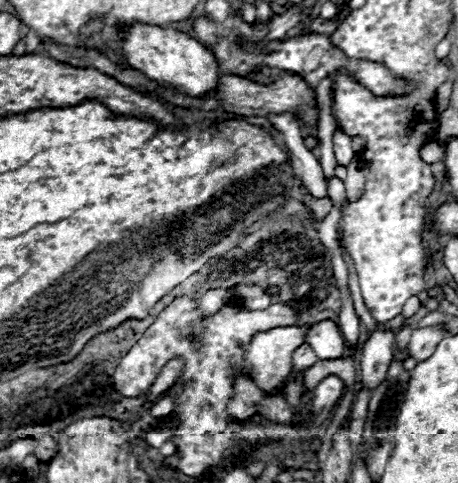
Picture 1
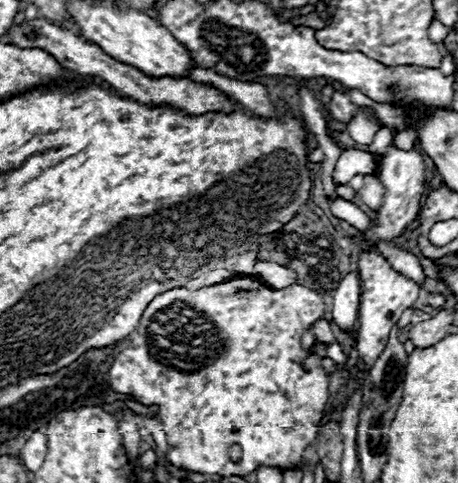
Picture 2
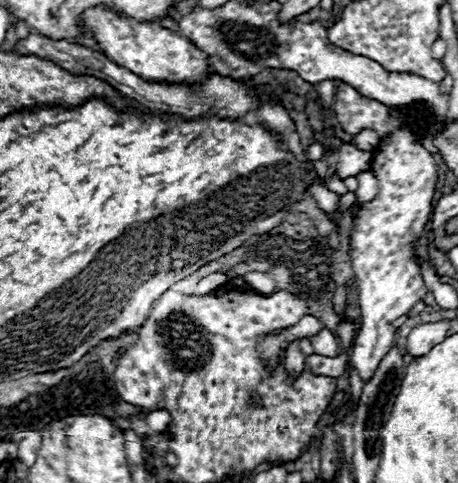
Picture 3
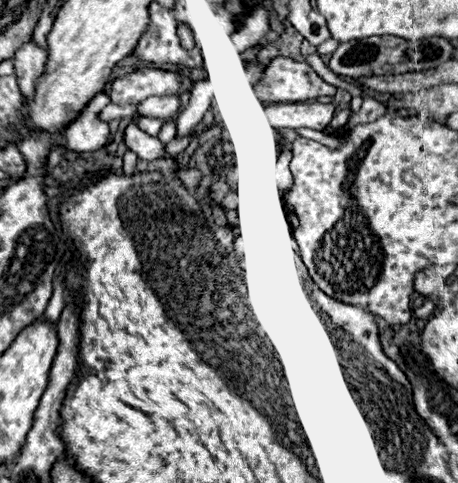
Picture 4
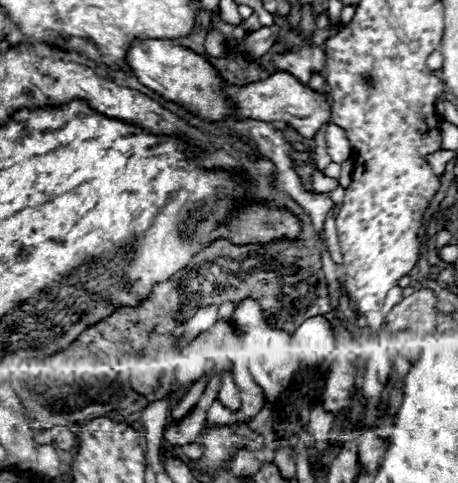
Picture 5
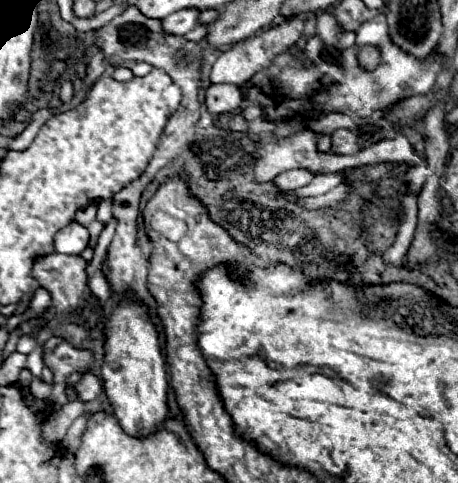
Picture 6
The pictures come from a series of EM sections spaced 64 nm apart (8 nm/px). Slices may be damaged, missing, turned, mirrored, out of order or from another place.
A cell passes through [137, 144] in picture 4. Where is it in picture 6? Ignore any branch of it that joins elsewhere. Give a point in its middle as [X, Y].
[72, 238]

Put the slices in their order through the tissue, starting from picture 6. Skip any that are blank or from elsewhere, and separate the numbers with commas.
6, 5, 1, 3, 2, 4

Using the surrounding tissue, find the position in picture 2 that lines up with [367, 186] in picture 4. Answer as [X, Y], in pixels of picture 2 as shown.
[260, 363]

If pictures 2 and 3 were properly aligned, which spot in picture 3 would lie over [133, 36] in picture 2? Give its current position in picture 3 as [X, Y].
[130, 37]

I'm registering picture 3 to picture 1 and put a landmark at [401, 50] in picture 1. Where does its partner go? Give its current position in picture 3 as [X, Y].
[400, 54]

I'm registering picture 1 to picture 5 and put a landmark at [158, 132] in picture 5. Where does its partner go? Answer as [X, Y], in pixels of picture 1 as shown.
[171, 136]

